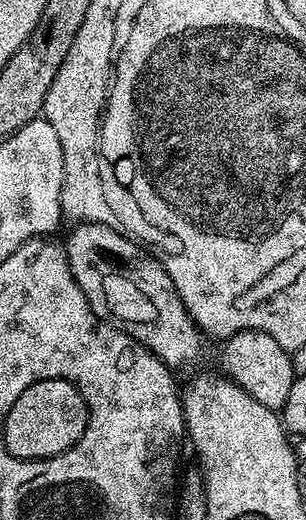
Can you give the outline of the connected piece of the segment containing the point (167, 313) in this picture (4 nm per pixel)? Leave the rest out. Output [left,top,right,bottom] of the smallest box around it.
[66,221,202,367]

